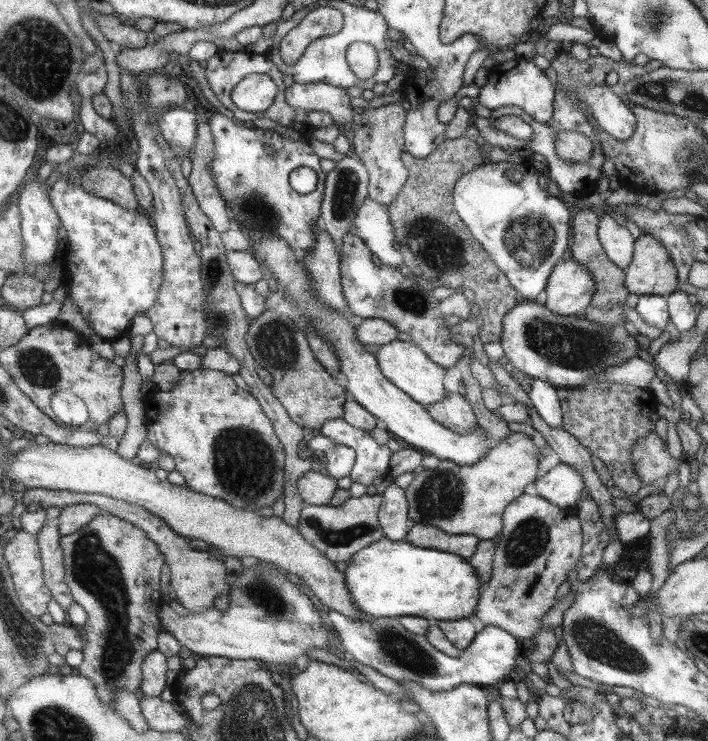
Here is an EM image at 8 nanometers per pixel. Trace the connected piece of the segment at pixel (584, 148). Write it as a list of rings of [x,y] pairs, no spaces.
[[[559,131],[554,136],[554,149],[563,165],[568,165],[569,162],[591,160],[593,145],[583,133]]]

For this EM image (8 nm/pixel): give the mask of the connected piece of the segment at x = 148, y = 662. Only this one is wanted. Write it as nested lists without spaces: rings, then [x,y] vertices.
[[[153,650],[140,662],[141,692],[145,696],[159,697],[167,695],[167,687],[165,685],[165,672],[167,672],[167,665],[165,665],[166,658]]]

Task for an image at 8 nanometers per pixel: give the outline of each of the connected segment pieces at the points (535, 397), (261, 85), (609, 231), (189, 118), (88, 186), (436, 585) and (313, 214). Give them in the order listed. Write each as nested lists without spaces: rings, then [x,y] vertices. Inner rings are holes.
[[[531,379],[529,398],[538,415],[550,427],[562,427],[562,411],[560,392],[551,383],[544,380]]]
[[[247,74],[231,90],[231,102],[246,116],[256,116],[272,104],[272,86],[265,74]]]
[[[608,214],[599,215],[598,240],[613,264],[621,269],[629,266],[632,259],[634,238],[623,225],[615,223],[615,220]]]
[[[173,107],[159,114],[158,134],[168,144],[190,150],[195,144],[197,114]]]
[[[93,164],[80,178],[81,188],[93,196],[104,197],[126,209],[137,208],[136,195],[129,180],[113,168]]]
[[[384,537],[347,561],[345,588],[356,607],[369,617],[418,616],[433,622],[472,618],[482,588],[469,560],[437,549],[417,548]]]
[[[213,114],[209,118],[210,131],[214,138],[214,155],[207,168],[217,184],[217,188],[226,202],[226,210],[229,218],[244,229],[255,229],[275,233],[283,237],[288,245],[294,250],[296,260],[302,260],[305,254],[314,243],[312,228],[317,225],[317,218],[320,212],[321,197],[324,194],[324,182],[326,174],[319,166],[319,157],[313,153],[313,149],[307,143],[292,141],[289,138],[278,135],[269,129],[245,128],[243,122],[236,119],[229,119],[221,114]],[[266,146],[272,148],[273,153],[266,153]],[[295,168],[311,168],[317,176],[317,183],[314,192],[301,195],[289,187],[288,177],[291,170]]]

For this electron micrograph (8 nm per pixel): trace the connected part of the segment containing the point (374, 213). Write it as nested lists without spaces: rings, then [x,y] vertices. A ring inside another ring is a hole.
[[[366,197],[357,209],[355,220],[349,233],[365,240],[383,264],[398,268],[402,264],[402,256],[393,248],[393,233],[388,208],[375,200]]]

